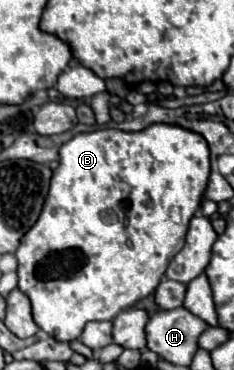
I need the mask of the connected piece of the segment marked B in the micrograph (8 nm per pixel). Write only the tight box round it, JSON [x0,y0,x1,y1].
[16,124,210,342]

